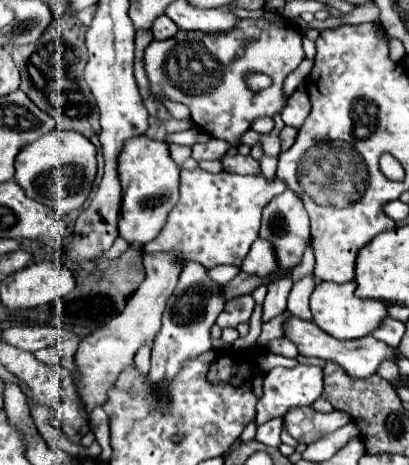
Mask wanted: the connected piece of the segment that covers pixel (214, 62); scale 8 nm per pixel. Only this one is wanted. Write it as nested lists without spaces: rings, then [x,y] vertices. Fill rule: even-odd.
[[[241,19],[237,21],[237,27],[229,33],[219,35],[205,35],[201,31],[179,31],[173,39],[167,41],[151,41],[145,49],[145,71],[151,83],[151,91],[155,97],[169,97],[173,101],[185,103],[191,111],[191,117],[195,125],[209,133],[215,139],[227,141],[231,147],[241,145],[241,137],[251,129],[253,121],[259,117],[273,117],[279,113],[285,105],[281,83],[283,79],[299,67],[299,63],[305,59],[303,47],[301,47],[301,35],[289,25],[289,21],[269,23],[265,19],[253,21],[253,19]],[[251,73],[265,73],[273,79],[273,85],[261,91],[253,91],[247,87],[245,77]]]

